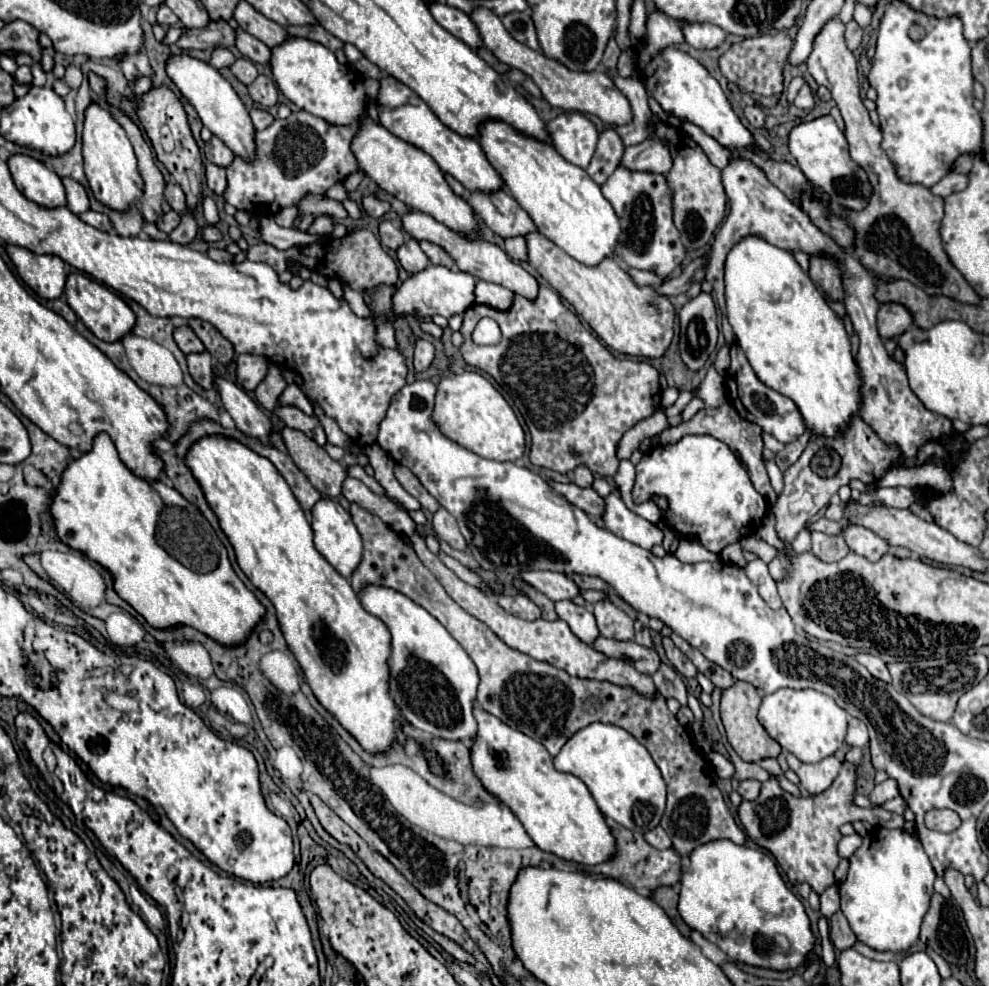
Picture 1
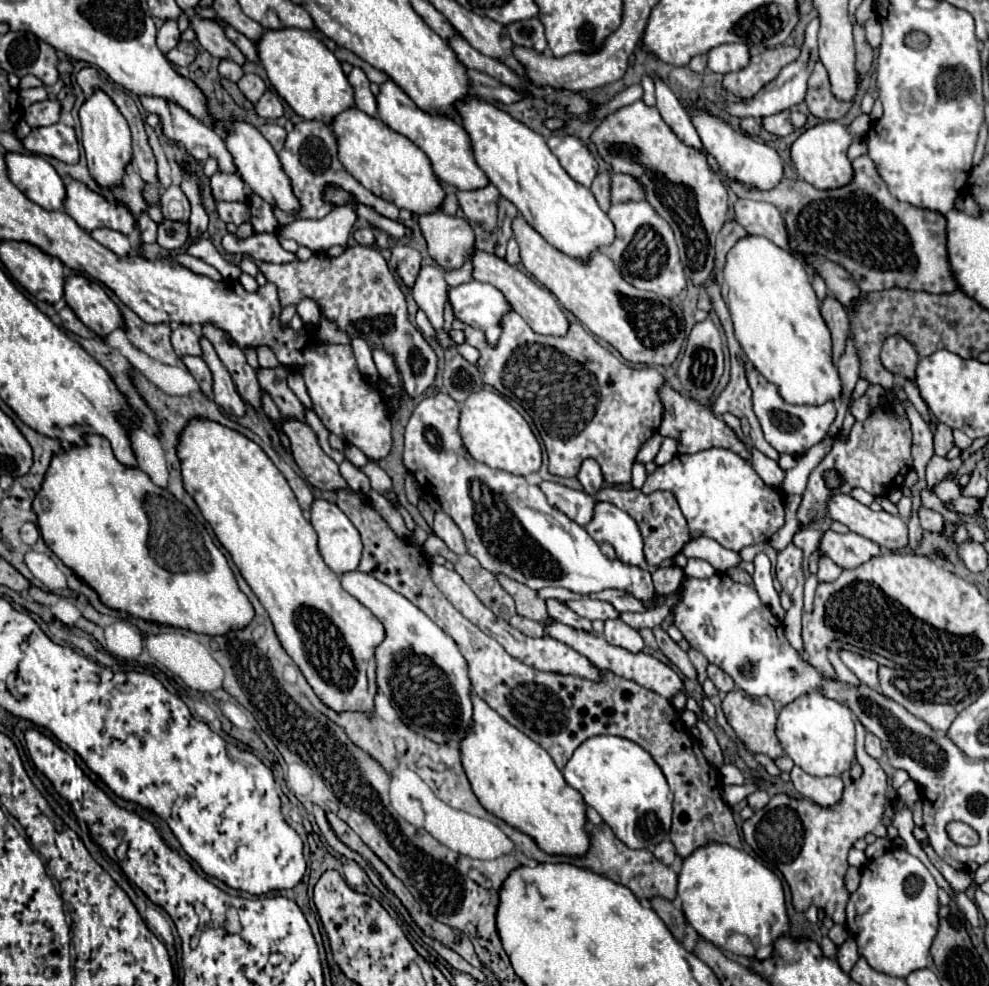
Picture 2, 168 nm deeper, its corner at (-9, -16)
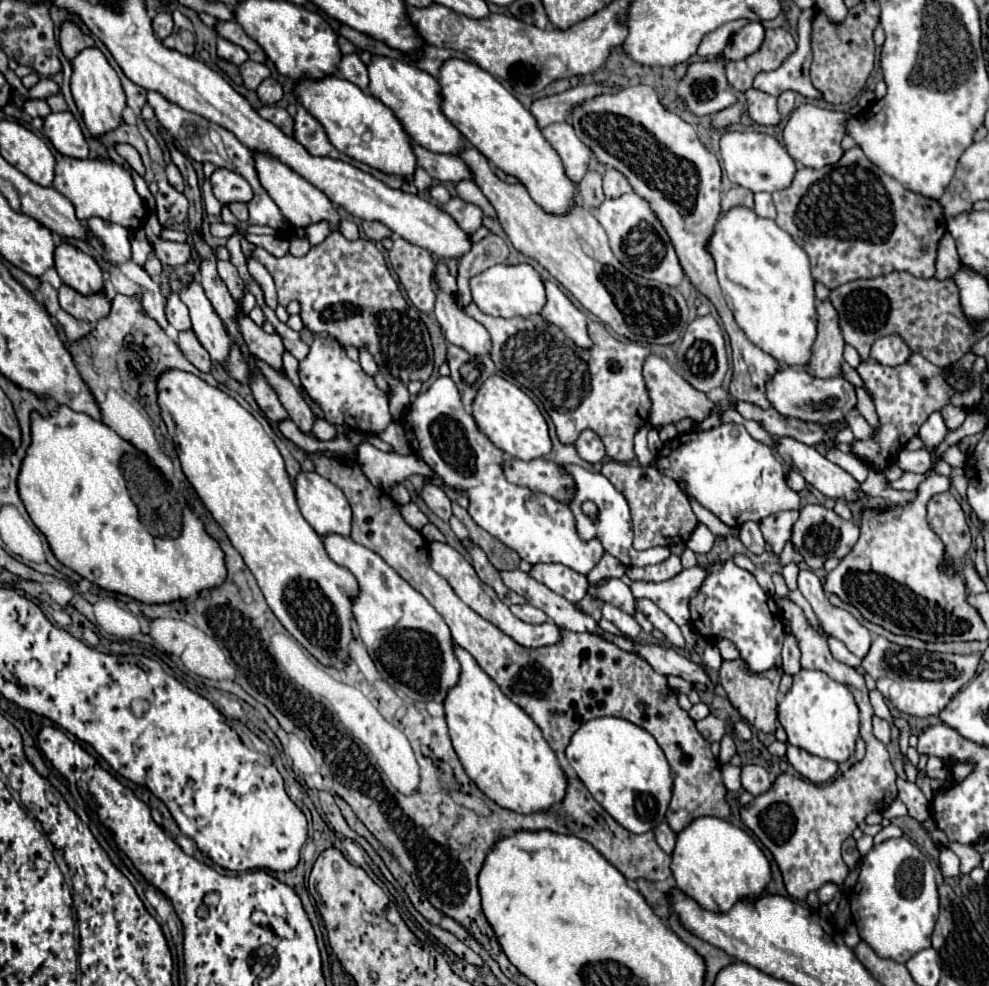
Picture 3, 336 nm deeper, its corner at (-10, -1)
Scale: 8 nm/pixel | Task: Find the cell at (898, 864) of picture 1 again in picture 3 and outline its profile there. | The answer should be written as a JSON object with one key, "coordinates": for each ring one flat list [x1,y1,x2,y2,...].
{"coordinates":[[906,837,888,839,880,845,874,845,872,851,864,857,858,883,854,885,852,891,852,919,858,927,862,941,872,945,872,949,876,949,880,957,906,963,912,955,930,947,930,935,938,919,938,891,936,891,934,875,936,873,934,873,932,859]]}

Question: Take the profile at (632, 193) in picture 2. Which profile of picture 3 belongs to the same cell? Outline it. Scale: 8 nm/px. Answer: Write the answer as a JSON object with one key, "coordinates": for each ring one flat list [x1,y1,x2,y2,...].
{"coordinates":[[608,167,604,173,604,195,608,199,616,199,616,197,622,197,626,193,632,193,632,187,628,185,626,177,620,171]]}

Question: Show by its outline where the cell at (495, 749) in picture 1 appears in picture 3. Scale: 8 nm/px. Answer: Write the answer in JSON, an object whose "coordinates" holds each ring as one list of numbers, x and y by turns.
{"coordinates":[[454,645,454,653,460,663,460,679,452,689,448,689,444,699,444,711,454,751,468,777,488,799,516,813,534,813,538,809,548,809,560,803,566,795,566,777,556,761,554,751,544,741,538,725,500,691,500,687,482,671,482,667,466,649]]}

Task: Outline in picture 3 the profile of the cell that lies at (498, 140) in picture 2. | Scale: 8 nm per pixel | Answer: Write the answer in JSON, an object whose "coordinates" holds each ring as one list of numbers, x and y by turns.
{"coordinates":[[454,57,442,63,438,83,442,113,492,165,518,177,520,183,526,185,530,197,548,213,560,215,574,205,576,185,568,181,558,153,548,145,548,141,544,141,532,113,528,113,528,109,524,109,500,81,476,63]]}

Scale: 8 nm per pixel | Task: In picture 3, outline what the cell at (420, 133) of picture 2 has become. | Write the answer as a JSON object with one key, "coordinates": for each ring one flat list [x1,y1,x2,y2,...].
{"coordinates":[[372,55,368,63,368,75,370,75,370,93,376,95,376,99,380,99,396,115,402,129,414,143,434,153,458,155,462,149,466,149,460,131,446,119,446,115,440,109,440,85,430,73,400,59]]}

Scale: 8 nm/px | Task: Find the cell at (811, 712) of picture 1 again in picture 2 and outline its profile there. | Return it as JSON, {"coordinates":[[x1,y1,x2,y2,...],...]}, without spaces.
{"coordinates":[[817,692,787,704,779,712,775,734,785,754,811,776,839,776,855,762,855,724,851,710]]}

